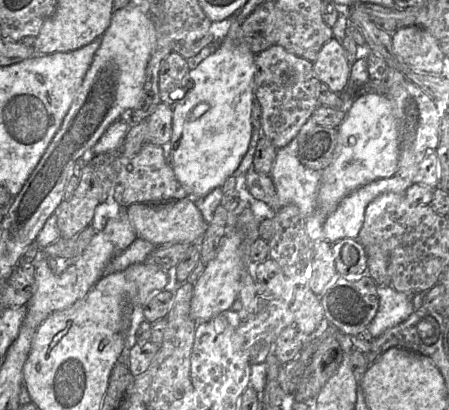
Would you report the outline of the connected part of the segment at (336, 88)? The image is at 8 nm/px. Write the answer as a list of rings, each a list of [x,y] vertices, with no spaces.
[[[333,39],[323,48],[315,71],[322,85],[340,95],[349,85],[352,65],[343,43]]]

